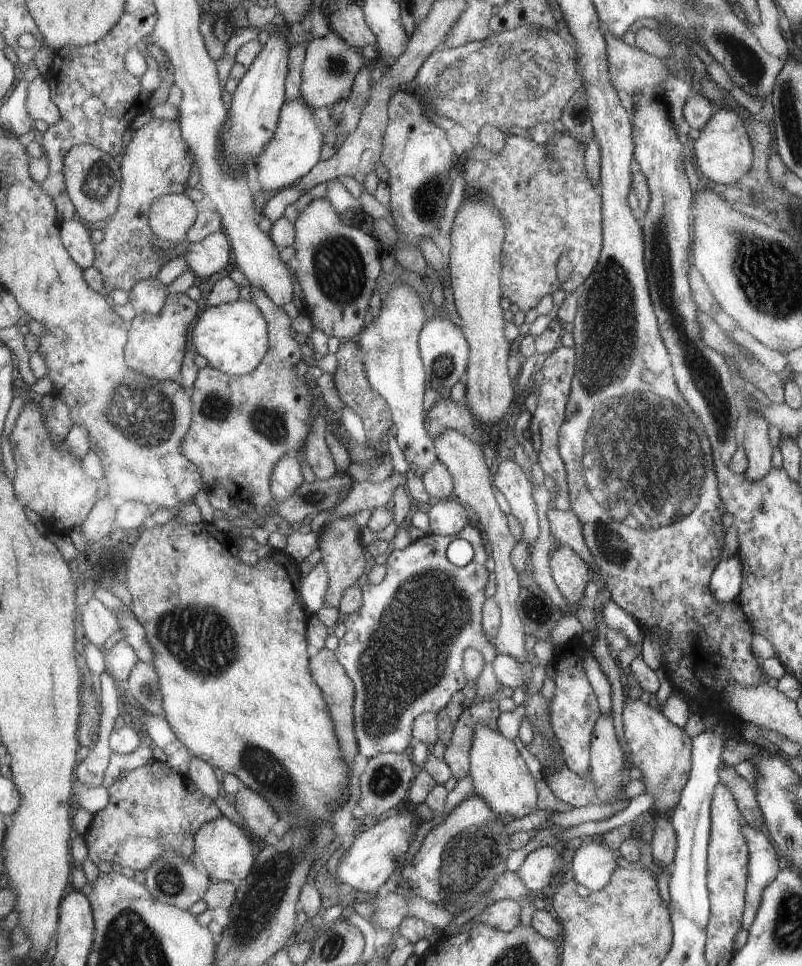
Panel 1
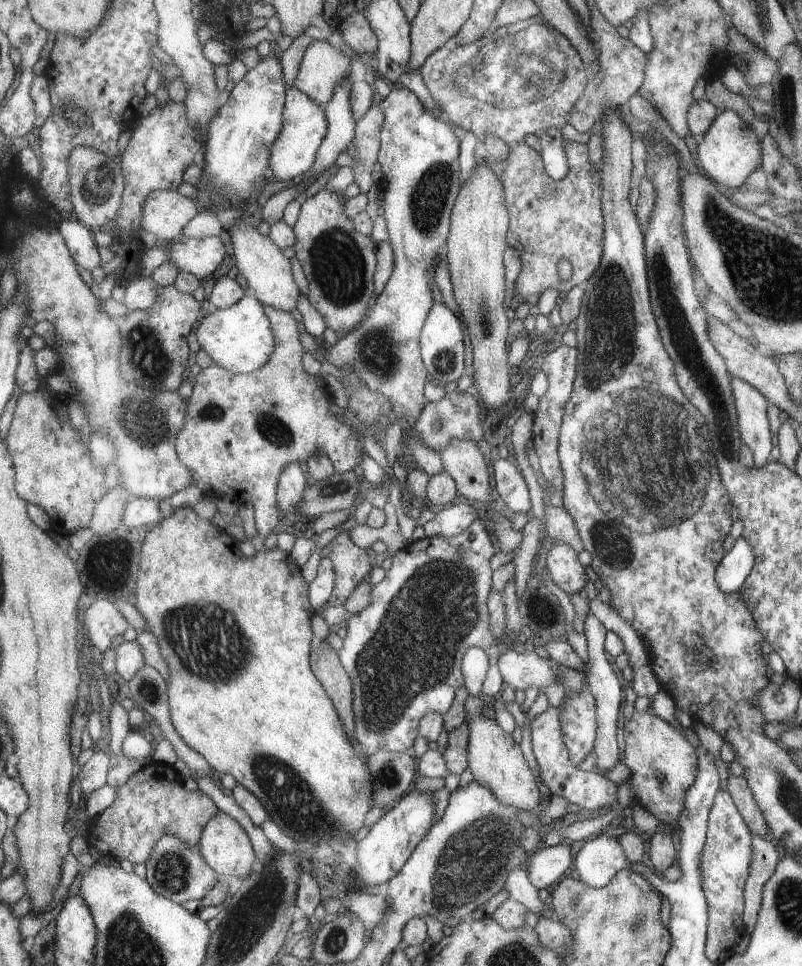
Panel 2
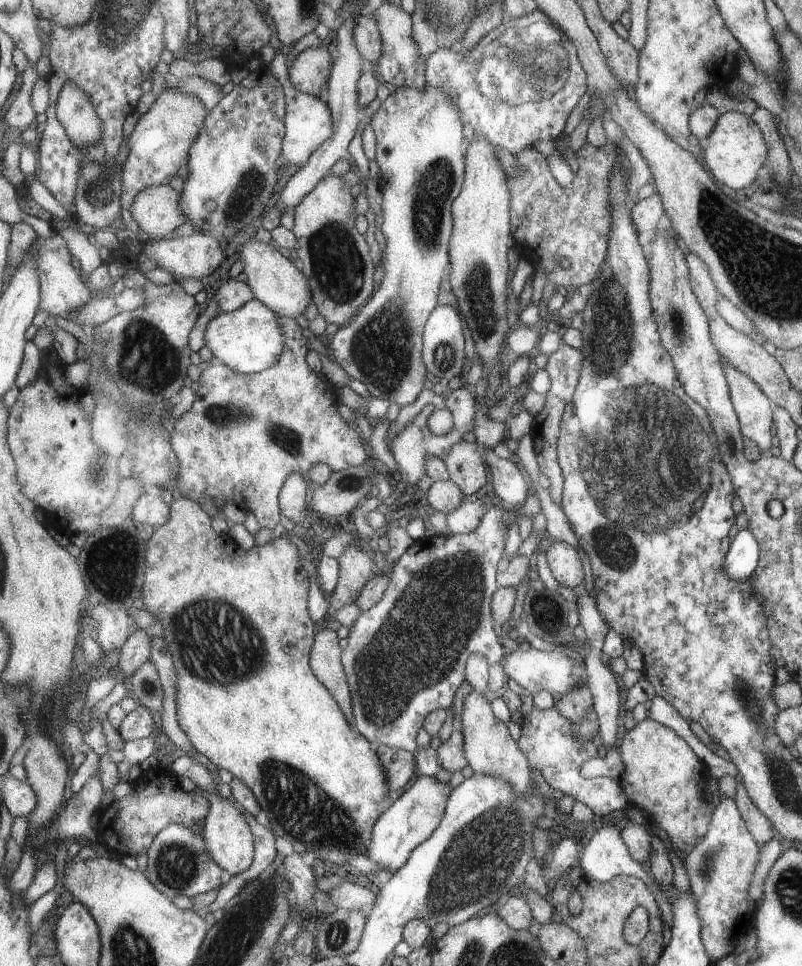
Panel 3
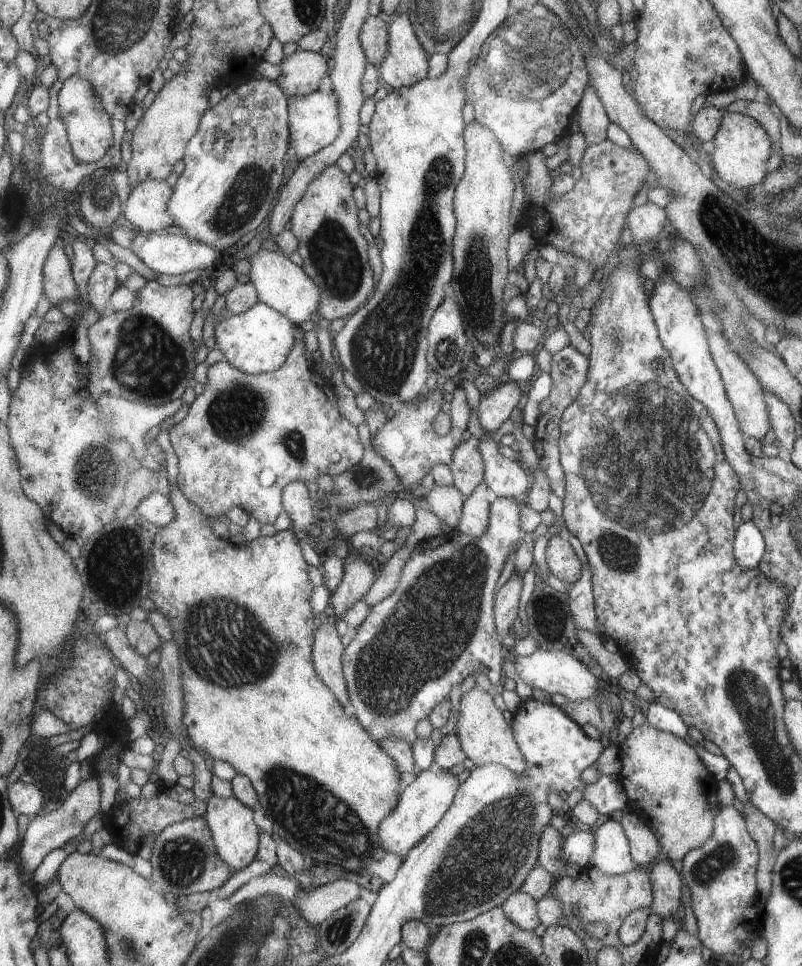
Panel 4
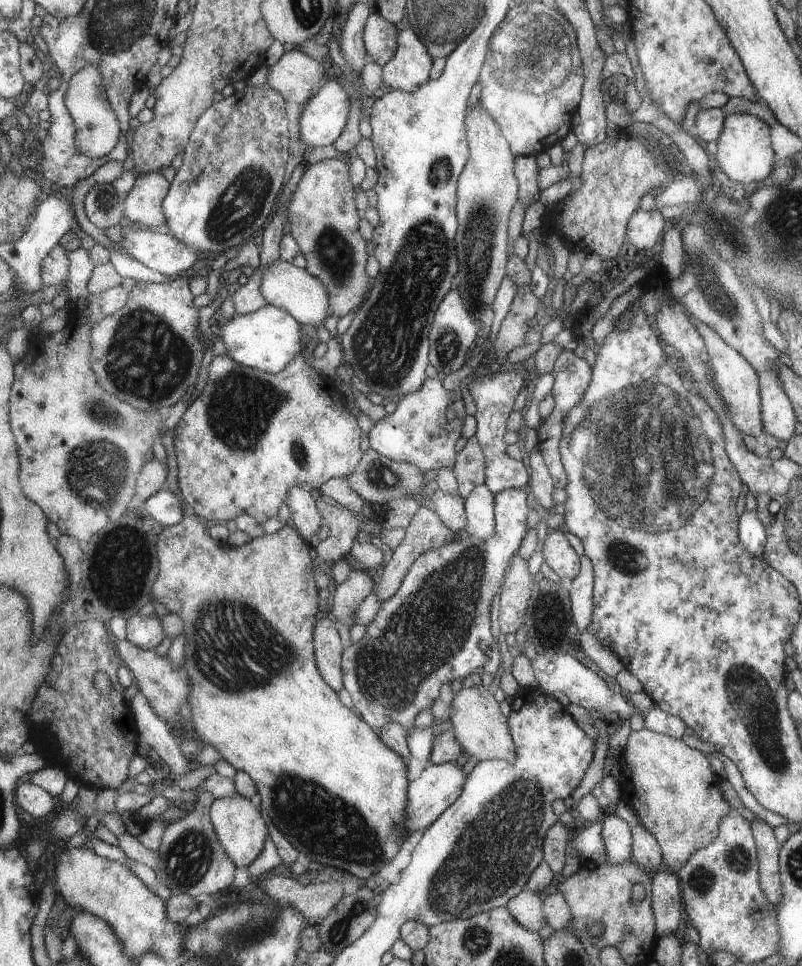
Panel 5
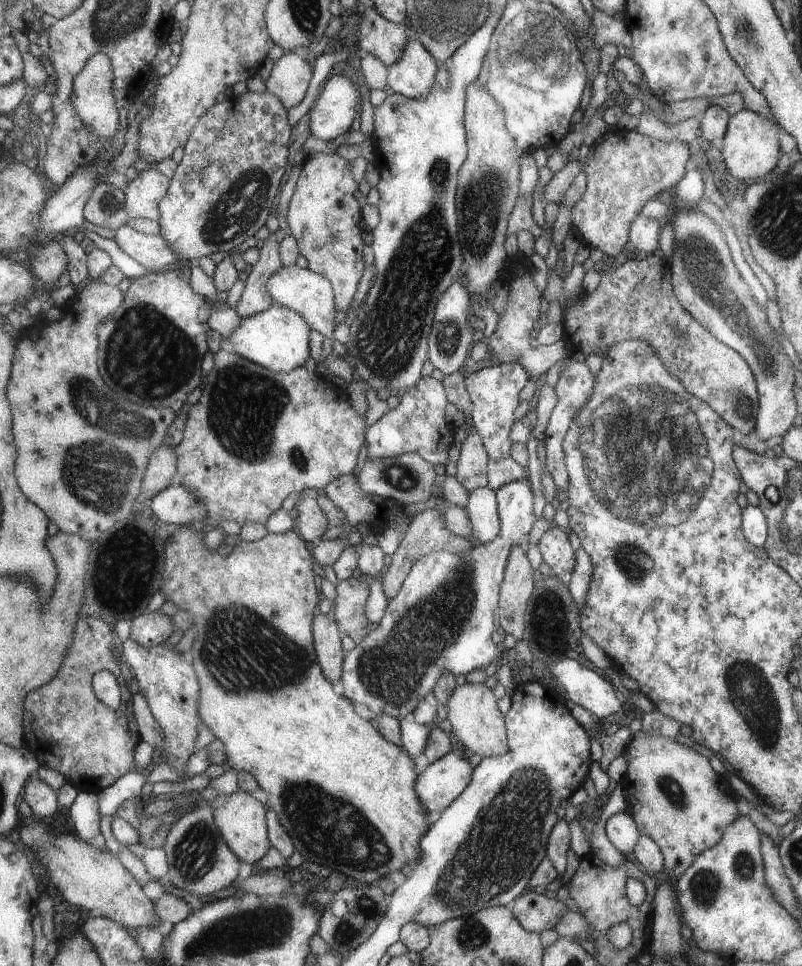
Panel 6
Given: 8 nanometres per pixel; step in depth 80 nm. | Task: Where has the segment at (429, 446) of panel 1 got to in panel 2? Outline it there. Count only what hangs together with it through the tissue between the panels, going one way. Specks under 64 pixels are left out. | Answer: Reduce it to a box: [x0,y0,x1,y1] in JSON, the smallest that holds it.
[323,87,459,477]

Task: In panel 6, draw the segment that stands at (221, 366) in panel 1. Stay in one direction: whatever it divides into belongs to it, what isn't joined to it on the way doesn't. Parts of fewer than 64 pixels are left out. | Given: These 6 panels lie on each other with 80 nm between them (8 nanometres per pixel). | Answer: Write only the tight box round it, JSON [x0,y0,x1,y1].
[226,304,312,373]

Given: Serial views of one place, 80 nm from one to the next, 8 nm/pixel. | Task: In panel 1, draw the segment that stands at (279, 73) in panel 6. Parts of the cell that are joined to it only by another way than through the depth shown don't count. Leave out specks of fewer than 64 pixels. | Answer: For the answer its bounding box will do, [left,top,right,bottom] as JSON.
[302,31,363,109]

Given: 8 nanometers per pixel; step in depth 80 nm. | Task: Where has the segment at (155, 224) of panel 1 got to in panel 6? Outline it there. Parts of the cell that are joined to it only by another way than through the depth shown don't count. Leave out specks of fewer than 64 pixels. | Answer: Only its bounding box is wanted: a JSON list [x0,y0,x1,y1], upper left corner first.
[125,166,171,221]

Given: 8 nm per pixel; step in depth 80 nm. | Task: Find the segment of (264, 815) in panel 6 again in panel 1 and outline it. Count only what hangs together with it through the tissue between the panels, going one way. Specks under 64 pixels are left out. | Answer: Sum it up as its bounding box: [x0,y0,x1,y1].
[195,816,256,881]

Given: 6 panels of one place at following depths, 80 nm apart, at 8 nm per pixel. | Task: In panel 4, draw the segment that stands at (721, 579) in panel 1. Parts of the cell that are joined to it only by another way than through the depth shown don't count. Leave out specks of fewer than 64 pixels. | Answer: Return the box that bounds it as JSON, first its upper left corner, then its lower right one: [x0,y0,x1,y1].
[733,519,764,569]

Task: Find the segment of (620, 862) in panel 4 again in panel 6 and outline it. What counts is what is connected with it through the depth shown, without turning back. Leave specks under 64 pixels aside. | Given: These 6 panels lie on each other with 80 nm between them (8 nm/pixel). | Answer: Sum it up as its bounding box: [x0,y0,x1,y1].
[604,811,640,855]

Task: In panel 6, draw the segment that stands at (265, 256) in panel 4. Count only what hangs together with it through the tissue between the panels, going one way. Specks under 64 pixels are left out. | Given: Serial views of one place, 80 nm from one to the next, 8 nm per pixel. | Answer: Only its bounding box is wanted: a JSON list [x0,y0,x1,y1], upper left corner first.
[268,265,337,338]

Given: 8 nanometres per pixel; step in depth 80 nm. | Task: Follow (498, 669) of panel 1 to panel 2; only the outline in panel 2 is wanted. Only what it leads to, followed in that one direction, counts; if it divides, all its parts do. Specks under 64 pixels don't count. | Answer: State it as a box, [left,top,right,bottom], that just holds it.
[498,650,564,691]

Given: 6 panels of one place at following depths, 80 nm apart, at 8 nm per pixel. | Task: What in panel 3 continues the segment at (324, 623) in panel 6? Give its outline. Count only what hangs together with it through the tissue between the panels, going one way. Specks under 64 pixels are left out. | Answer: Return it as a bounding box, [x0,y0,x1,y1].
[311,628,353,724]

